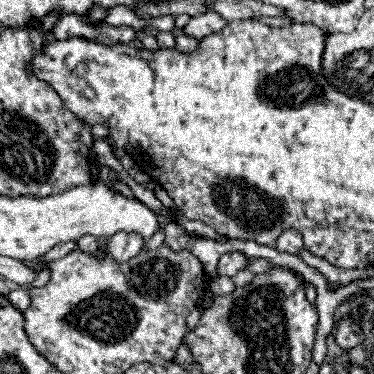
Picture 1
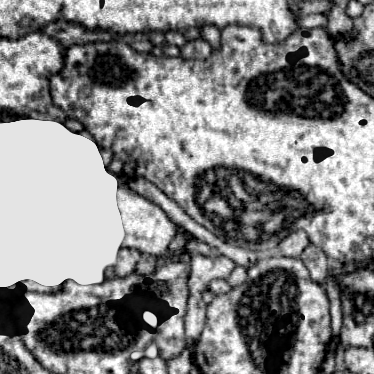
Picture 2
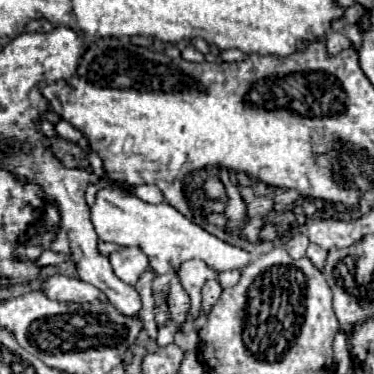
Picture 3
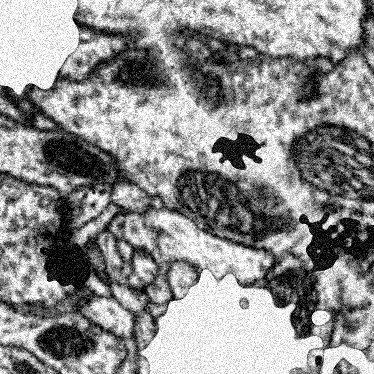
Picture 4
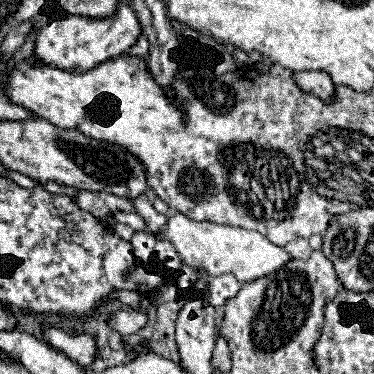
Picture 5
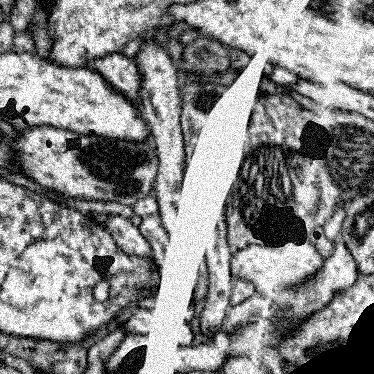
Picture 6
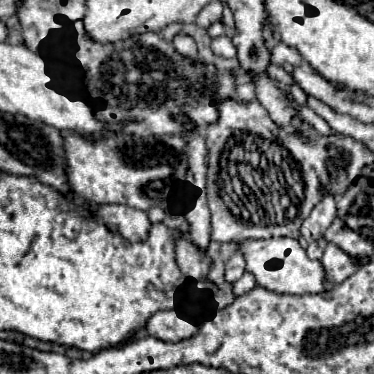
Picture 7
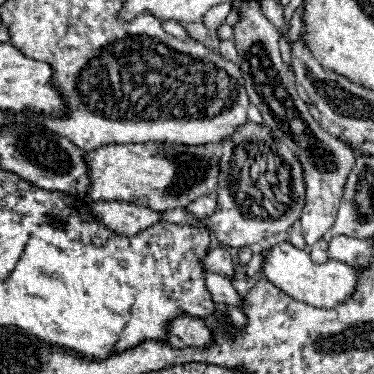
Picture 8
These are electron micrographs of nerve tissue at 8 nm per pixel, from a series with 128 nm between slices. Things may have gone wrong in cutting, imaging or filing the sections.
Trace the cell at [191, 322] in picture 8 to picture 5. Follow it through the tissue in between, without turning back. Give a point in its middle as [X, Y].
[126, 322]

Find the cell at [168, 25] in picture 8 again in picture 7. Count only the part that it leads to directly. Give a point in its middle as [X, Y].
[184, 45]

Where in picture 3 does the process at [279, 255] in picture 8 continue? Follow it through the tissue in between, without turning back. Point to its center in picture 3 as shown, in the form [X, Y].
[168, 237]

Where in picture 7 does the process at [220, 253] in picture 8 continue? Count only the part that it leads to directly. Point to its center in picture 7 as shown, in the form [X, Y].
[195, 264]

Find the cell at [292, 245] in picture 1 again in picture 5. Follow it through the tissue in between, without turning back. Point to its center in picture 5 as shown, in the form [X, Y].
[300, 249]

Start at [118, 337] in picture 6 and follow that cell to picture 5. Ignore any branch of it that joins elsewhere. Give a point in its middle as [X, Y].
[52, 370]

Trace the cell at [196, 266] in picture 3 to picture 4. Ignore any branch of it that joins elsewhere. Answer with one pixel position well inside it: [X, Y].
[183, 277]

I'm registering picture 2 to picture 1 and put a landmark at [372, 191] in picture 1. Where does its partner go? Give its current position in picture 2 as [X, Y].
[373, 187]

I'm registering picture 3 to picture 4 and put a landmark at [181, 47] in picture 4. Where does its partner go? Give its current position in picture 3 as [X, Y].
[186, 52]

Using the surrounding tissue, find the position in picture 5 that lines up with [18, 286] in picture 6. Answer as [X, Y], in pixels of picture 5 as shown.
[32, 284]

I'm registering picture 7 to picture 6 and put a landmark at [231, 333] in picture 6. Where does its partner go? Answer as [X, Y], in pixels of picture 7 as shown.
[222, 323]

